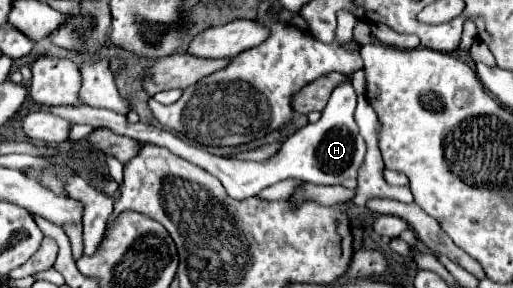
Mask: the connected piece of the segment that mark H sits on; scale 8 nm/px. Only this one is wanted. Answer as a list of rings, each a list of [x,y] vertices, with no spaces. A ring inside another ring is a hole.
[[[341,83],[327,107],[323,109],[323,115],[317,123],[309,123],[305,127],[301,127],[297,133],[293,133],[283,145],[281,149],[271,157],[271,161],[237,161],[237,159],[225,159],[225,157],[217,157],[213,153],[209,153],[205,147],[199,147],[187,139],[181,139],[179,135],[173,135],[165,129],[157,129],[153,125],[145,125],[145,123],[129,123],[125,115],[119,115],[115,111],[109,109],[95,109],[95,107],[41,107],[37,103],[29,103],[25,105],[25,109],[21,109],[21,113],[29,113],[35,109],[45,109],[51,111],[53,115],[65,117],[73,123],[87,123],[91,127],[107,127],[113,133],[119,135],[127,135],[131,139],[137,139],[141,143],[153,143],[153,145],[163,145],[169,151],[177,153],[179,157],[203,167],[205,171],[209,171],[211,175],[215,175],[229,197],[243,201],[249,197],[259,195],[265,187],[275,185],[277,181],[285,181],[285,179],[297,179],[297,181],[305,181],[305,183],[315,183],[315,185],[343,185],[343,181],[347,179],[357,179],[359,167],[365,159],[365,141],[359,135],[357,123],[355,123],[355,107],[357,107],[357,95],[351,83]]]

